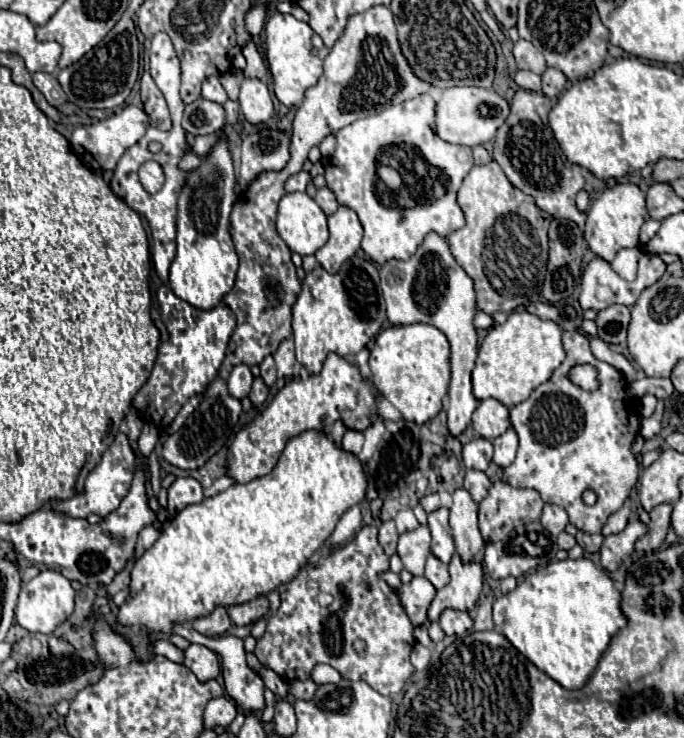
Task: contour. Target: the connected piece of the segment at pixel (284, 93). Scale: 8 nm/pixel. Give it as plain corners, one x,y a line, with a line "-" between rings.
275,12
265,24
265,46
269,70
273,74
273,92
285,106
299,106
305,90
323,74
323,60
311,52
311,36
311,26
307,22
295,20
289,14

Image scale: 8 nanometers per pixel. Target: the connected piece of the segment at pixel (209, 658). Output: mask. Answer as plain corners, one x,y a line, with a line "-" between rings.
189,644
185,650
185,666
203,682
217,678
221,672
217,654
201,644

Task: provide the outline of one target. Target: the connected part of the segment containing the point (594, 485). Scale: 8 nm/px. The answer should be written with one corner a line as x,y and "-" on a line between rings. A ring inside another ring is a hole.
563,332
563,348
567,358
553,376
537,386
525,402
511,408
511,424
519,434
519,450
513,464
503,470
503,480
515,488
537,490
543,502
565,508
571,524
595,534
601,532
609,514
623,506
637,484
639,464
631,452
631,442
639,432
641,414
629,394
625,376
591,354
585,334
-
575,364
593,364
597,368
601,380
599,390
585,392
565,378
-
587,488
597,492
595,506
585,506
581,500

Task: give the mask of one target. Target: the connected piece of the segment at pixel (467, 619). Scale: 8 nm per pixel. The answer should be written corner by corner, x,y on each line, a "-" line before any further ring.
443,610
441,616
439,616
439,626
443,628
443,632
447,636
461,636
463,632
471,630
473,626
473,620
467,612
461,612
461,610

